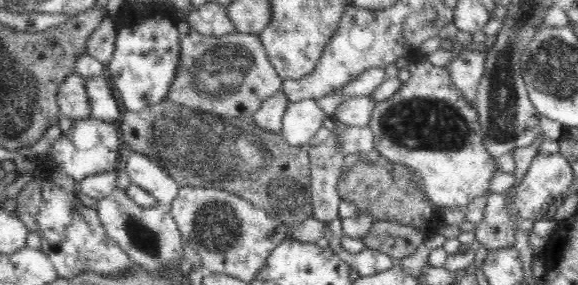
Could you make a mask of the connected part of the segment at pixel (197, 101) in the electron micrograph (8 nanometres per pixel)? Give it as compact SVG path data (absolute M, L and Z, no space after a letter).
M185 21L179 22L176 28L181 43L179 68L165 100L197 109L203 120L205 116L251 117L282 88L283 79L269 61L258 35L237 32L207 36L194 30Z

